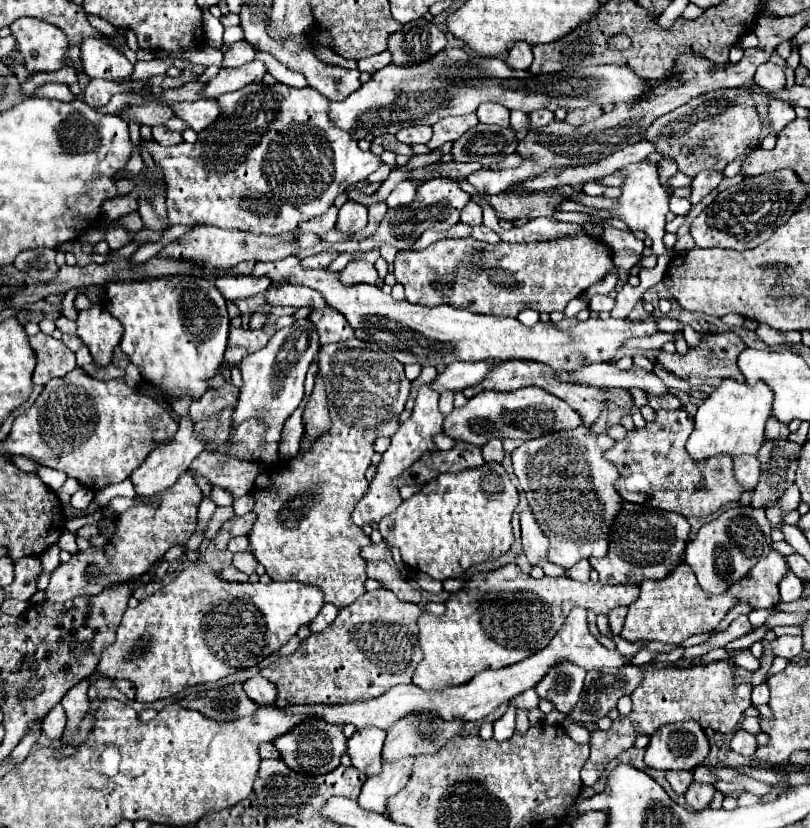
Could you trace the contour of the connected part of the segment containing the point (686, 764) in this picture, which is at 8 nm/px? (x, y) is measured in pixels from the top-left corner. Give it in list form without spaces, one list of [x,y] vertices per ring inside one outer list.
[[[696,721],[670,723],[650,737],[644,755],[646,767],[652,769],[686,769],[692,771],[704,763],[710,753],[706,733]]]

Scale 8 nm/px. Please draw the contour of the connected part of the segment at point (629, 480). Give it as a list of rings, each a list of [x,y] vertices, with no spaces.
[[[658,411],[656,421],[646,429],[636,429],[624,441],[606,451],[606,457],[618,467],[618,493],[624,501],[650,505],[654,509],[674,511],[684,517],[708,517],[722,505],[740,499],[742,489],[732,477],[730,457],[710,457],[708,461],[692,461],[684,449],[688,435],[694,429],[694,419],[684,411]]]

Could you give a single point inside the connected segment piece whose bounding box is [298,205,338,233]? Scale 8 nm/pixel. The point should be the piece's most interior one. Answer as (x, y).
(325, 222)

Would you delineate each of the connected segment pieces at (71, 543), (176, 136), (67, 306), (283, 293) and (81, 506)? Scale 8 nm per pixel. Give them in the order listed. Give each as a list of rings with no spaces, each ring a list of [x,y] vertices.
[[[64,531],[62,533],[62,537],[60,537],[60,541],[58,541],[58,545],[60,545],[60,549],[66,549],[68,553],[78,553],[80,549],[78,549],[78,545],[76,545],[76,535],[72,535],[72,533],[68,533],[68,531]]]
[[[154,127],[154,141],[158,141],[160,145],[178,145],[182,143],[182,135],[176,131],[170,131],[166,127]]]
[[[72,289],[72,291],[68,291],[66,293],[66,297],[64,297],[64,301],[62,301],[62,315],[66,315],[68,319],[76,319],[76,315],[78,315],[78,311],[74,309],[74,299],[76,299],[76,295],[78,293],[82,293],[82,289]]]
[[[282,285],[278,289],[270,287],[266,291],[266,301],[270,305],[294,305],[294,307],[314,307],[314,309],[328,307],[326,299],[318,291],[300,285]]]
[[[80,487],[80,489],[72,495],[70,505],[72,505],[74,509],[78,509],[78,511],[84,511],[84,509],[90,505],[92,497],[94,497],[94,491],[90,491],[90,489],[86,489],[86,487]]]

